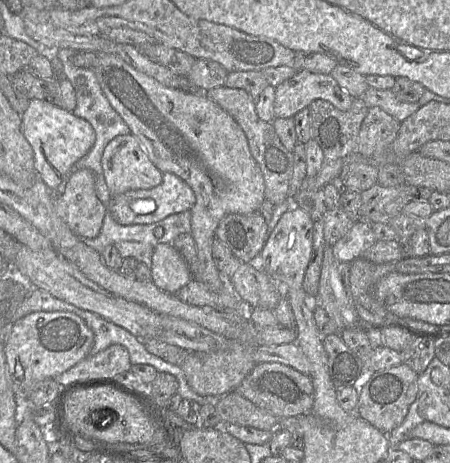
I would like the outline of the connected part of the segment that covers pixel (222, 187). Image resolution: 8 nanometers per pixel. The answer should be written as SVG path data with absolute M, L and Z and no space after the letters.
M98 53L92 68L113 109L124 120L145 150L149 159L162 172L170 172L185 181L194 191L196 201L191 213L191 235L196 244L199 266L198 281L210 290L231 291L212 256L212 246L219 222L228 214L259 212L265 200L265 182L258 163L253 158L246 135L236 121L221 106L198 90L181 90L164 86L153 77L138 71L116 54Z

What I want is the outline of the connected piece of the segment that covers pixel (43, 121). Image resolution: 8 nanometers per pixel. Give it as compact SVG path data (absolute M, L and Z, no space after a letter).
M39 99L29 100L28 108L21 114L21 121L23 135L33 149L34 167L38 177L43 180L50 189L56 190L63 180L67 179L74 170L78 160L85 156L92 148L96 138L92 125L85 119L76 117L72 112L62 107Z

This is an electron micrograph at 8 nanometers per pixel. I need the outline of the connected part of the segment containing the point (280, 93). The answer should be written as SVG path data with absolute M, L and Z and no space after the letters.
M300 69L275 87L275 118L294 117L317 99L327 100L337 109L346 111L354 98L330 74Z

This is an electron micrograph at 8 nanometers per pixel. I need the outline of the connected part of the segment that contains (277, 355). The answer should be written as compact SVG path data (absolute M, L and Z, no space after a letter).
M296 343L257 346L253 351L253 359L256 364L276 362L290 366L309 377L311 375L311 365Z

